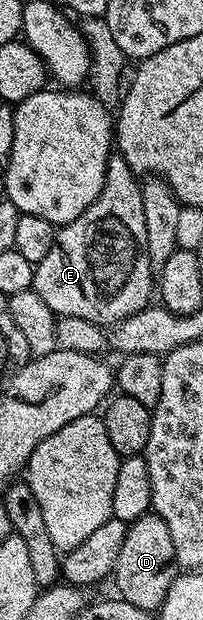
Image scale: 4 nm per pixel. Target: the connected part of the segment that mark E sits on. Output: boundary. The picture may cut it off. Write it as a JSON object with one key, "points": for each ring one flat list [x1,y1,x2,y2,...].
{"points":[[114,152,108,160,106,179,100,196,96,196,94,203,84,212,80,212,76,220,66,226,57,227,48,256,44,256,44,260,35,265,32,289,55,312,80,316,84,320,92,320,98,326,110,328,116,322,123,322,137,310,145,310,151,305,155,286,156,278,148,260,148,232,144,232,142,182,139,175,130,171,122,155]]}

